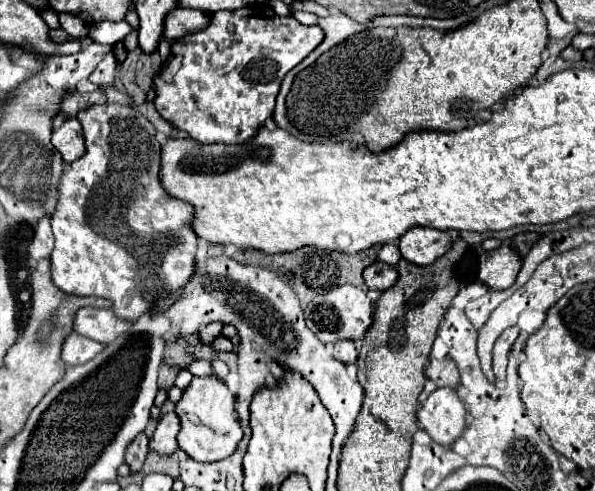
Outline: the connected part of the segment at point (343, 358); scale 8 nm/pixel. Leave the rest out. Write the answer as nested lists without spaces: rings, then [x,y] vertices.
[[[339,341],[335,345],[335,353],[333,357],[341,363],[355,363],[357,361],[357,349],[355,349],[355,343],[353,341]]]

